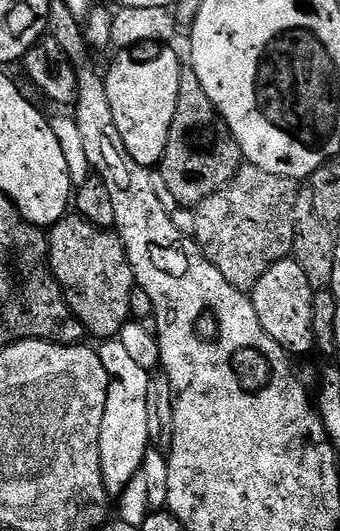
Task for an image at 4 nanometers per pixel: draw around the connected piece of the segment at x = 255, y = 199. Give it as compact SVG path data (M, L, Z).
M243 165L237 176L223 189L211 193L194 210L195 233L198 247L240 291L252 292L253 286L280 259L293 253L295 237L295 205L299 183L296 179L279 177L258 167Z

